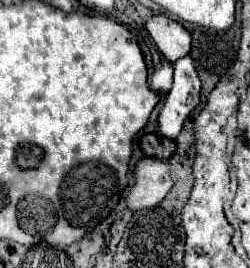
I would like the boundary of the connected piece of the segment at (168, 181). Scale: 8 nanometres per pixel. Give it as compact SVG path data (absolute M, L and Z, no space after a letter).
M142 158L132 172L132 186L126 194L126 206L132 212L142 208L156 208L174 186L170 168L158 158Z

